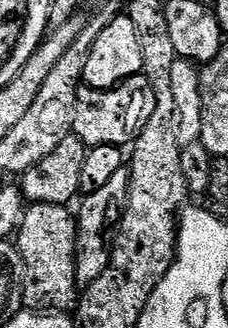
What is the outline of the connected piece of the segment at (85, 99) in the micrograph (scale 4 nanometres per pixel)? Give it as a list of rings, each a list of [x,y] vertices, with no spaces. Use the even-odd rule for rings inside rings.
[[[145,76],[130,77],[113,89],[80,88],[77,95],[74,136],[87,146],[117,145],[130,146],[145,131],[149,119],[153,119],[155,92]]]

